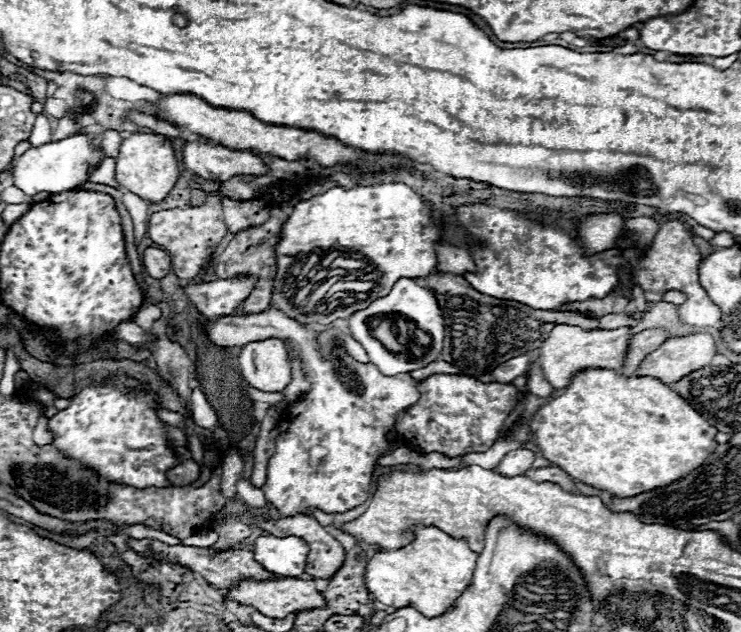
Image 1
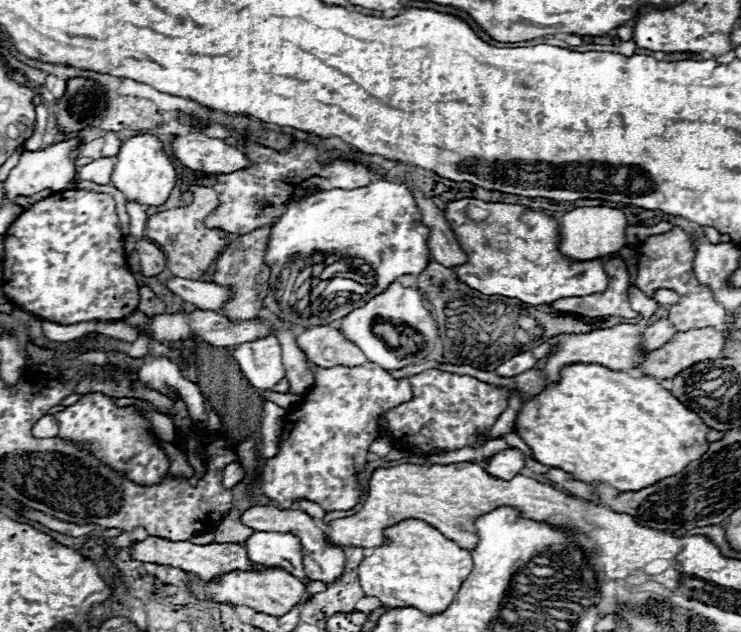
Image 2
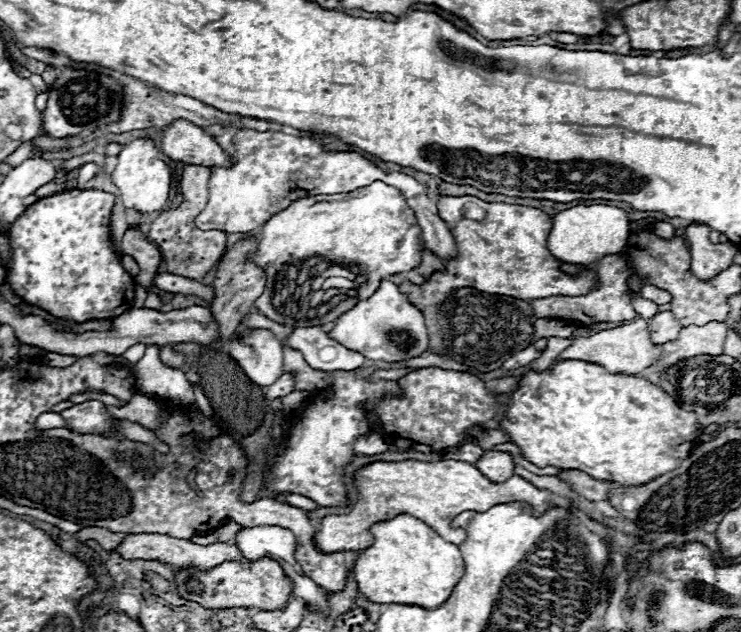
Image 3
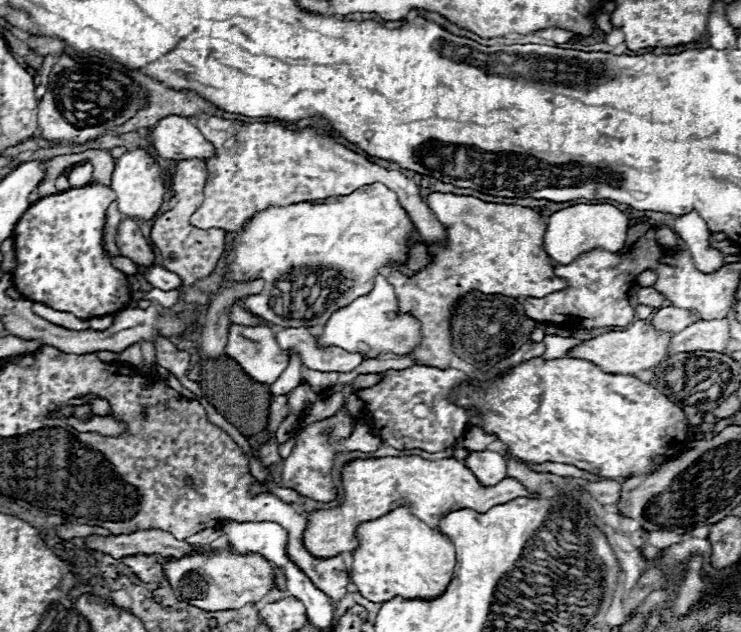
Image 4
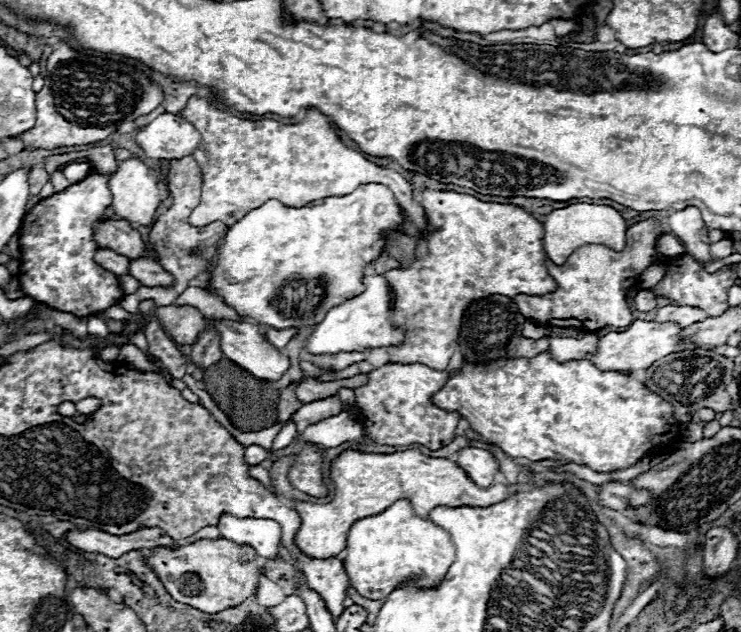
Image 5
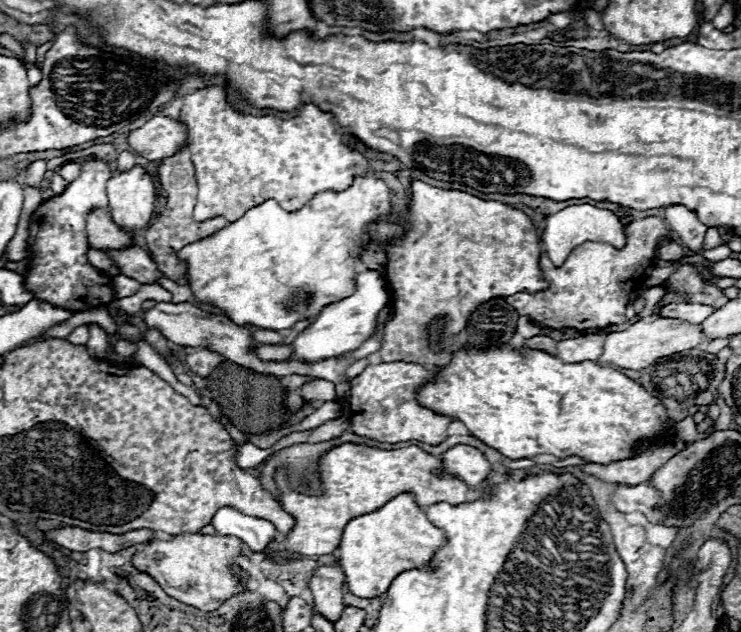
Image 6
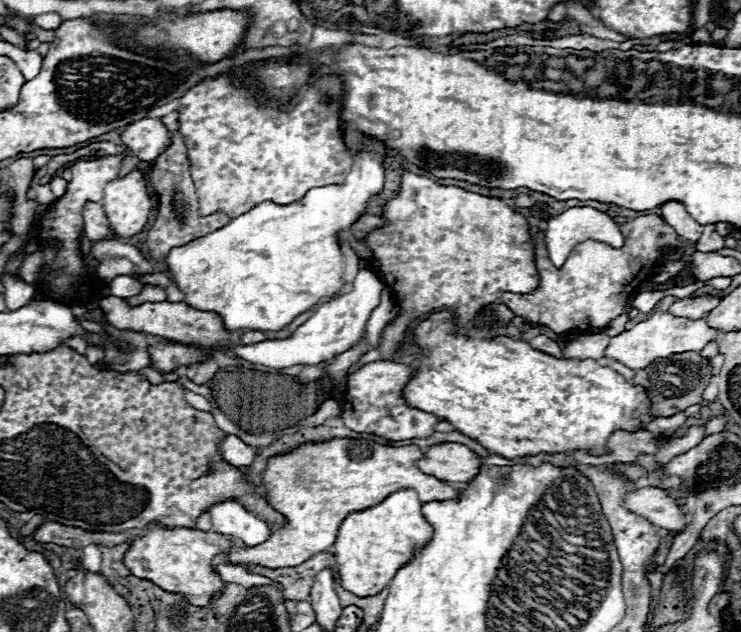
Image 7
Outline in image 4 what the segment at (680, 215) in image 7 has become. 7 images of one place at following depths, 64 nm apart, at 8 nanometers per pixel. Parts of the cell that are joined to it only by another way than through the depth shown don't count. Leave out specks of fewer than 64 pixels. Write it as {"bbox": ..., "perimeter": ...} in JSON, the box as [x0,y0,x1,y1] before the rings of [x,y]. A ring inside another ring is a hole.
{"bbox":[674,212,724,274],"perimeter":[[[696,212],[676,218],[674,230],[682,238],[684,248],[690,252],[690,256],[700,272],[710,274],[710,272],[716,272],[718,268],[724,266],[724,254],[710,246],[708,236],[712,232],[708,230],[706,222]]]}

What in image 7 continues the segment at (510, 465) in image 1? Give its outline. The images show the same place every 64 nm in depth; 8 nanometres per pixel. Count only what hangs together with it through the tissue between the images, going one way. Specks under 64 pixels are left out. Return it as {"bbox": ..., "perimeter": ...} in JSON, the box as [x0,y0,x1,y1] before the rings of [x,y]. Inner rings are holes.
{"bbox":[418,442,482,482],"perimeter":[[[456,442],[434,446],[424,454],[426,458],[418,460],[418,468],[442,482],[470,482],[482,466],[474,450]]]}

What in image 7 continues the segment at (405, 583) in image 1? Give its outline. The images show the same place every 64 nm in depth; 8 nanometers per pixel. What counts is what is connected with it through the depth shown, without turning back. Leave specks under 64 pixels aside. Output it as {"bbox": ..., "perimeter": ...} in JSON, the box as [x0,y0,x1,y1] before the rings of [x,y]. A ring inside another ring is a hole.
{"bbox":[332,490,434,596],"perimeter":[[[398,490],[368,510],[352,512],[340,524],[338,538],[332,546],[342,588],[356,596],[382,592],[394,574],[414,558],[414,550],[424,548],[432,536],[434,528],[422,516],[422,504],[414,490]]]}

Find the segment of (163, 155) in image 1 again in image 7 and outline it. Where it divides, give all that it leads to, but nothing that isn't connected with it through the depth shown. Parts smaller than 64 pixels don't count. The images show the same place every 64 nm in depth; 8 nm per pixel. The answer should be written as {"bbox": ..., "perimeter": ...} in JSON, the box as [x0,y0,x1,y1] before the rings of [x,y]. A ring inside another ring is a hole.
{"bbox":[102,170,152,238],"perimeter":[[[132,170],[128,176],[106,184],[102,206],[116,236],[130,238],[142,232],[152,214],[146,176],[140,170]]]}

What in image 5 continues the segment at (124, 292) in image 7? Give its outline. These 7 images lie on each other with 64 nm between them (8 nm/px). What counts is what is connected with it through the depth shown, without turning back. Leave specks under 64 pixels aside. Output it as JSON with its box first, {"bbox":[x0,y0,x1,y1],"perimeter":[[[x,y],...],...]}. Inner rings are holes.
{"bbox":[120,274,141,294],"perimeter":[[[128,274],[120,276],[120,286],[124,290],[124,294],[134,294],[138,288],[140,288],[141,283]]]}

